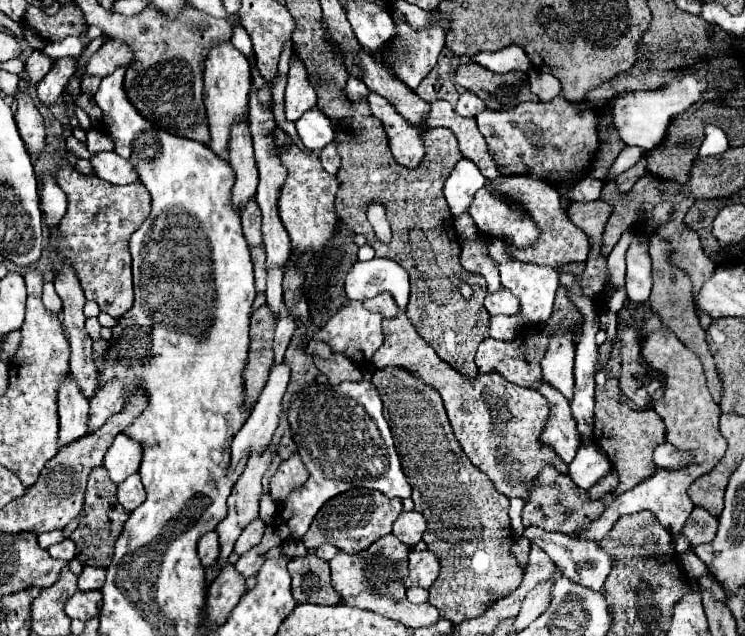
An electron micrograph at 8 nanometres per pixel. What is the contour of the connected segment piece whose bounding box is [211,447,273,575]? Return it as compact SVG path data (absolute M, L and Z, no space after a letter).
M267 447L263 453L255 453L255 455L251 455L245 473L241 475L241 479L239 479L237 485L233 487L233 493L231 493L231 497L229 497L229 515L217 525L219 543L221 543L221 557L219 557L219 561L211 567L211 575L215 575L215 571L221 571L221 569L227 565L227 557L231 555L237 537L241 535L241 531L243 531L253 519L259 517L259 497L261 497L261 493L263 493L261 479L263 479L265 471L267 471L269 465L271 465L271 453L273 453L273 449Z

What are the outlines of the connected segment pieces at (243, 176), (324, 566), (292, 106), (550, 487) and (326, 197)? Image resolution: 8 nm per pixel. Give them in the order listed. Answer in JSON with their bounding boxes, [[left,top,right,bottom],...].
[[229,119,257,207],[287,551,341,605],[285,57,317,121],[521,465,605,535],[275,127,339,253]]

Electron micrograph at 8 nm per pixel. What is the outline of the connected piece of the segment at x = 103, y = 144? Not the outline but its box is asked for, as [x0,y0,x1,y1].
[87,129,113,153]

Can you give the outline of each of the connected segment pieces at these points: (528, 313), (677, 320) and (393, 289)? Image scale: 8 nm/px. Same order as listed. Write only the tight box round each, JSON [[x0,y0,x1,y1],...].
[[485,239,559,325],[649,235,721,403],[345,259,409,311]]

